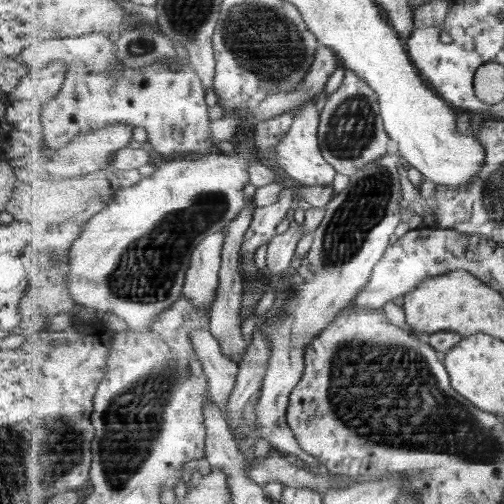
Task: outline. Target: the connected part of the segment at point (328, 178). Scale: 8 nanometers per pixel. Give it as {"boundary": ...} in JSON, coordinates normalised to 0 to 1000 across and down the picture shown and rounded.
{"boundary":[[[609,200],[583,216],[587,234],[575,260],[565,268],[563,280],[550,290],[550,327],[554,333],[585,357],[595,369],[659,369],[669,341],[665,333],[645,317],[637,302],[635,276],[629,274],[639,220],[633,222],[627,200]]]}

